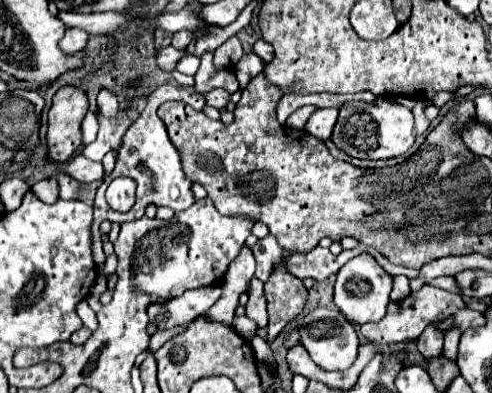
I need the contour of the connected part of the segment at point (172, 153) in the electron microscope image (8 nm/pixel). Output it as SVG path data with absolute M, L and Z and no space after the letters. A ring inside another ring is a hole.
M162 85L162 87L158 87L154 93L150 93L144 111L140 113L140 117L130 125L130 129L128 129L128 131L124 133L124 137L122 137L122 147L120 147L120 151L118 151L114 171L102 181L102 185L100 185L98 191L96 191L96 199L94 199L94 229L92 229L92 231L94 231L94 261L96 261L96 265L100 265L100 263L106 259L106 255L102 253L100 231L98 231L98 227L100 227L100 223L102 223L104 219L116 221L116 223L124 223L124 221L132 221L132 219L142 217L148 203L154 203L154 205L158 205L158 207L160 207L160 205L172 207L174 211L182 211L182 209L188 209L188 207L196 201L194 195L192 195L192 191L190 191L190 185L192 185L192 183L186 179L186 175L184 175L184 171L182 171L180 155L178 155L176 147L170 143L170 139L168 139L166 125L164 125L162 119L156 115L158 107L160 107L162 103L166 103L166 101L194 103L194 109L198 109L198 111L202 111L204 105L206 105L206 97L204 97L204 95L192 93L192 91L182 89L182 87L178 87L178 85ZM132 147L136 149L134 155L130 155L130 149L132 149ZM140 161L142 161L144 165L148 165L148 169L154 171L154 175L156 175L154 179L150 179L148 175L142 175L142 173L138 171L138 163L140 163ZM120 175L132 177L132 179L138 183L138 189L136 189L136 203L134 203L134 207L132 207L130 211L126 211L126 213L118 213L118 211L110 209L108 203L106 203L106 199L104 199L104 191L106 191L108 183L110 183L112 179L120 177Z

